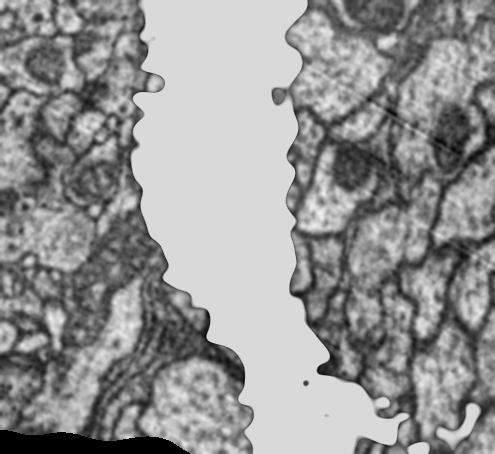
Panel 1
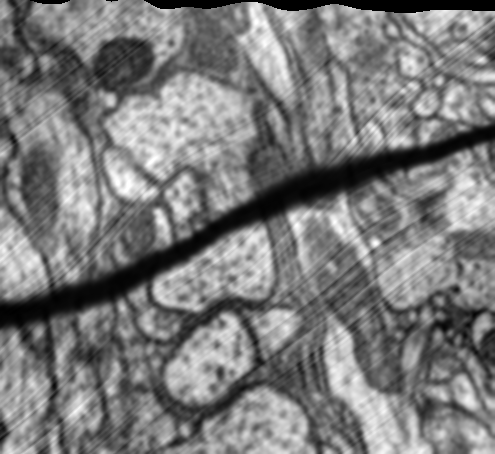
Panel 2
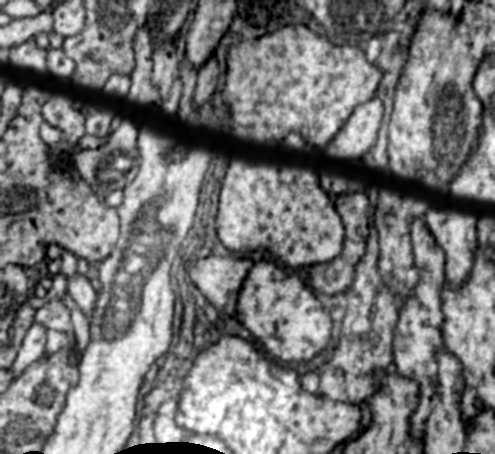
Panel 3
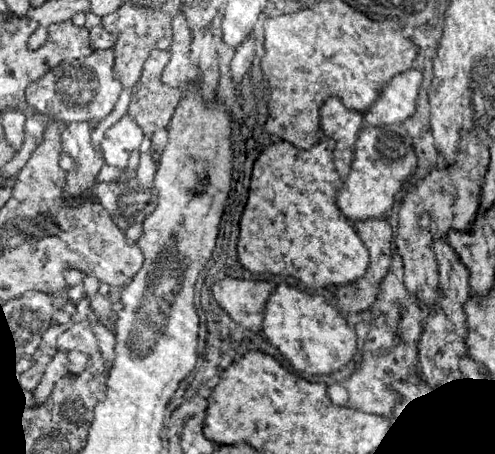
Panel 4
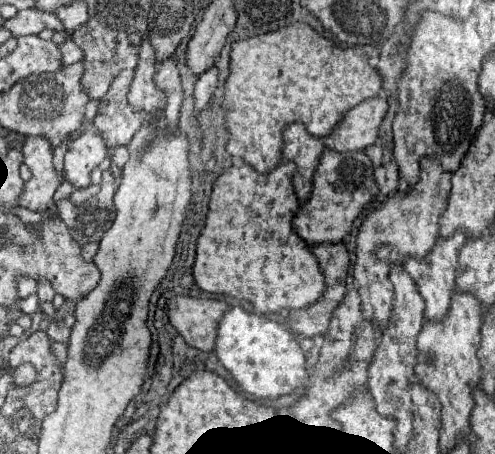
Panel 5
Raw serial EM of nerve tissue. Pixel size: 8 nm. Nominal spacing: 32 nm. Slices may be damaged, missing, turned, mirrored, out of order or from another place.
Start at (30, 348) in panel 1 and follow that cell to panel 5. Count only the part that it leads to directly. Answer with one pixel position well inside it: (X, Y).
(26, 375)

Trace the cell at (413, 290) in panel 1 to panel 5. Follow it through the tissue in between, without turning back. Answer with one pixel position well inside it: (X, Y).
(435, 277)

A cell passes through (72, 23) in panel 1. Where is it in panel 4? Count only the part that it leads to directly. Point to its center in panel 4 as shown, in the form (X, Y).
(99, 39)

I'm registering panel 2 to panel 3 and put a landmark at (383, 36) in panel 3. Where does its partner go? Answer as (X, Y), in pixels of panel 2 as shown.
(100, 88)

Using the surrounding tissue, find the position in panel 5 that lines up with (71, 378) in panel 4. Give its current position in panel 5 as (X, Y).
(22, 390)

